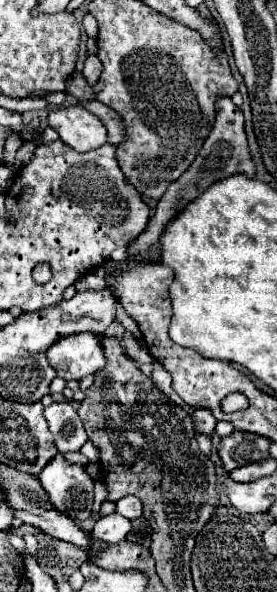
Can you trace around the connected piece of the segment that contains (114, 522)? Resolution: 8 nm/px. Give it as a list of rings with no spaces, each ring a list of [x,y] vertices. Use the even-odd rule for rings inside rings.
[[[118,512],[110,514],[110,516],[104,516],[96,522],[94,530],[92,530],[92,536],[96,540],[102,540],[106,544],[118,544],[120,540],[126,538],[126,534],[130,532],[130,520],[120,516]]]

